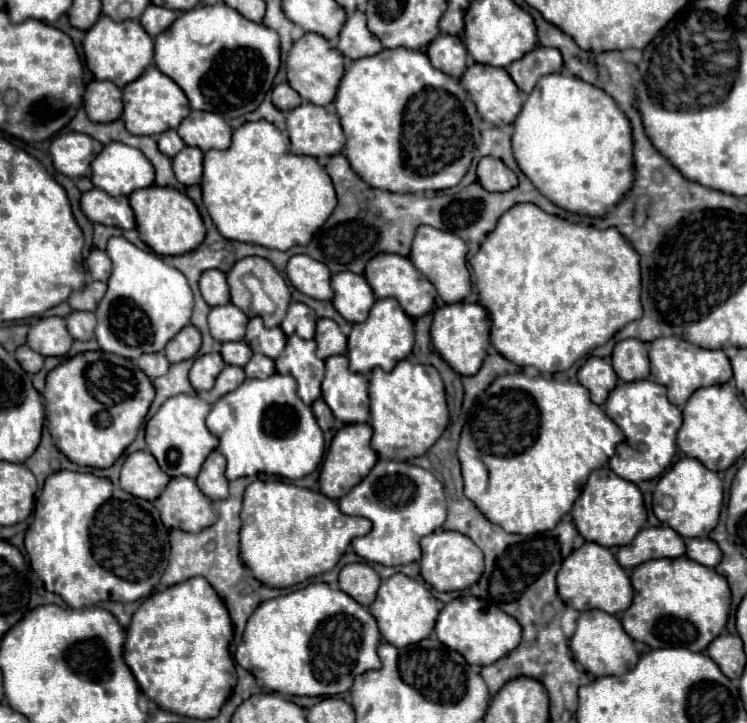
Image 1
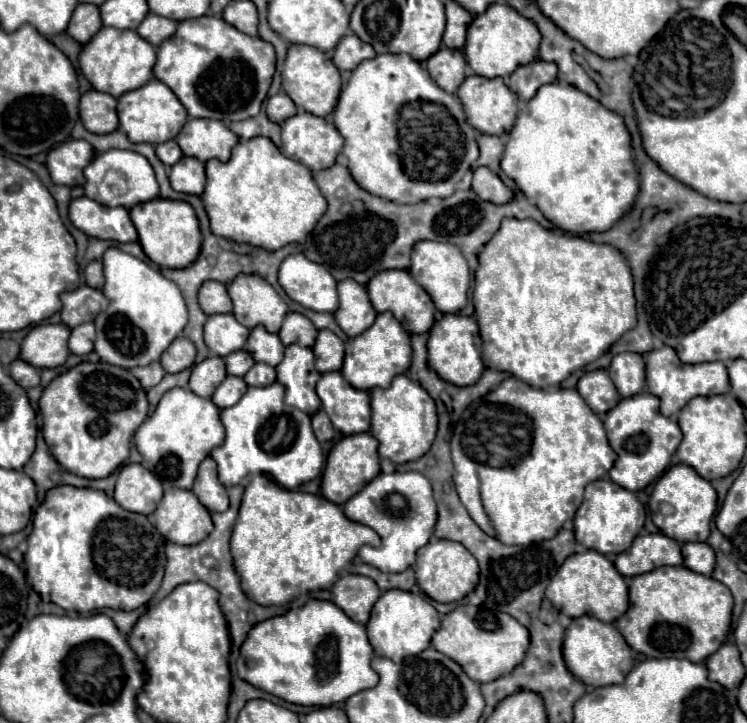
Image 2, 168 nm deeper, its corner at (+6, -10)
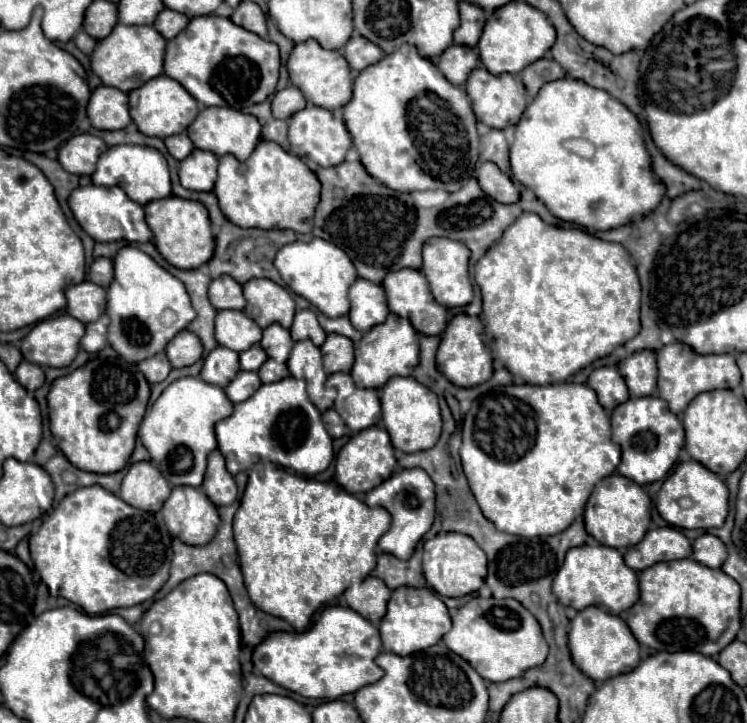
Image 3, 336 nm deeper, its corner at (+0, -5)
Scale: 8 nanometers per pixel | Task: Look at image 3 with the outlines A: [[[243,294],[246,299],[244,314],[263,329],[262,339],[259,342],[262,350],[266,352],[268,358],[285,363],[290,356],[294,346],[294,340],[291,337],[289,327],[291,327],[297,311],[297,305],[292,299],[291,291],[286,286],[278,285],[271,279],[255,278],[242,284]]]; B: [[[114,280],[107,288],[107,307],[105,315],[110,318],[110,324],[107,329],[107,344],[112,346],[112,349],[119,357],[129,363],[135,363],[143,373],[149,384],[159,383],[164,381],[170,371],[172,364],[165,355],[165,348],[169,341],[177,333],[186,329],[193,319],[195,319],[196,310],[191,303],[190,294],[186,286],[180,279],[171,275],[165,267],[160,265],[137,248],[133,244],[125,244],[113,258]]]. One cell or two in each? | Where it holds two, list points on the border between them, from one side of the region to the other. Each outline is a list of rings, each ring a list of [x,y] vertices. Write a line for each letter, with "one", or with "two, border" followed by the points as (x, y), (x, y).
A: two, border (263, 330), (272, 322), (277, 322), (288, 330)
B: two, border (164, 352), (144, 358), (136, 363)

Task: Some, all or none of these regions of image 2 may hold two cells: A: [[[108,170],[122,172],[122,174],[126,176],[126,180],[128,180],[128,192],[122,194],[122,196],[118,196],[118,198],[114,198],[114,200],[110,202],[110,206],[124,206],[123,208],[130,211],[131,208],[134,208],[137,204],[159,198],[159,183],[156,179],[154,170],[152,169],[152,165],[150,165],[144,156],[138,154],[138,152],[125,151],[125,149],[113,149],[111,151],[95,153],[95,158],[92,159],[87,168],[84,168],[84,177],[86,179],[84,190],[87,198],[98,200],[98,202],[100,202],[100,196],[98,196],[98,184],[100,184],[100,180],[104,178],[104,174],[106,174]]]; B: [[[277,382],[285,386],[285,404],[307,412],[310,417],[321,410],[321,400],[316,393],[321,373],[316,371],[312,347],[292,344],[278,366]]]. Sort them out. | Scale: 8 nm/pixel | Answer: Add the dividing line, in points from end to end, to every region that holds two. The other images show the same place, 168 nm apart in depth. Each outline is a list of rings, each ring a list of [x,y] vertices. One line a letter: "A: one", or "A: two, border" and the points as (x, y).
A: one
B: one

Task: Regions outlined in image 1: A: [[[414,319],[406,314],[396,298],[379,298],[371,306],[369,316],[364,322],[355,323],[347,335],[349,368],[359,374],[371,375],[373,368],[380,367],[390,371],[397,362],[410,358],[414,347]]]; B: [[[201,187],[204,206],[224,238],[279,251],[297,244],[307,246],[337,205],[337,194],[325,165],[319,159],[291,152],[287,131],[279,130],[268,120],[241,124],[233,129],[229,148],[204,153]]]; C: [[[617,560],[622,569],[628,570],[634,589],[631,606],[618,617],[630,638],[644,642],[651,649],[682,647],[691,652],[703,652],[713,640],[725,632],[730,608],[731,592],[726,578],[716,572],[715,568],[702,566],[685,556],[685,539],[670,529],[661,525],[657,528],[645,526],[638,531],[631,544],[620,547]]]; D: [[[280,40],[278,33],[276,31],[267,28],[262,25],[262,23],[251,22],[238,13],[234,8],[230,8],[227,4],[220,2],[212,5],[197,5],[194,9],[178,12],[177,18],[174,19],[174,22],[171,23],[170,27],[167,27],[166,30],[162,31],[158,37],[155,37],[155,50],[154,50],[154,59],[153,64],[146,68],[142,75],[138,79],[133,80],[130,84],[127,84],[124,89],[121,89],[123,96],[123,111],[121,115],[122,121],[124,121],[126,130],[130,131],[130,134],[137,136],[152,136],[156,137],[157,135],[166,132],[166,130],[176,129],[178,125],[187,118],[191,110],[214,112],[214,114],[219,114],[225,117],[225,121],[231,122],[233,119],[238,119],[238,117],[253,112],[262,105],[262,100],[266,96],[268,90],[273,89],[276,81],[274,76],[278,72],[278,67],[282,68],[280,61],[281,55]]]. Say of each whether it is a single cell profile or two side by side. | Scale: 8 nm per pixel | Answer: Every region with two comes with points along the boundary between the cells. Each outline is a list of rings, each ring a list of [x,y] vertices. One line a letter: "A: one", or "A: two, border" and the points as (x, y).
A: one
B: one
C: two, border (684, 556), (647, 559), (629, 570)
D: two, border (153, 64), (179, 87), (191, 109)

